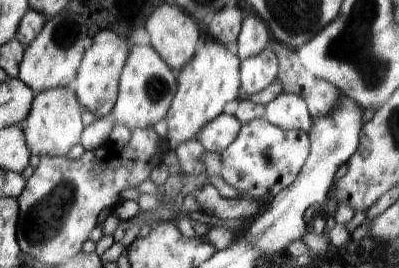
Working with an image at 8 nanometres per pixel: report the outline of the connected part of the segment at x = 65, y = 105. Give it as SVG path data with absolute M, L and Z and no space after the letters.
M70 87L49 89L36 95L30 118L25 122L26 140L33 152L39 157L66 157L77 144L82 144L86 131L84 121L85 108L78 94Z

